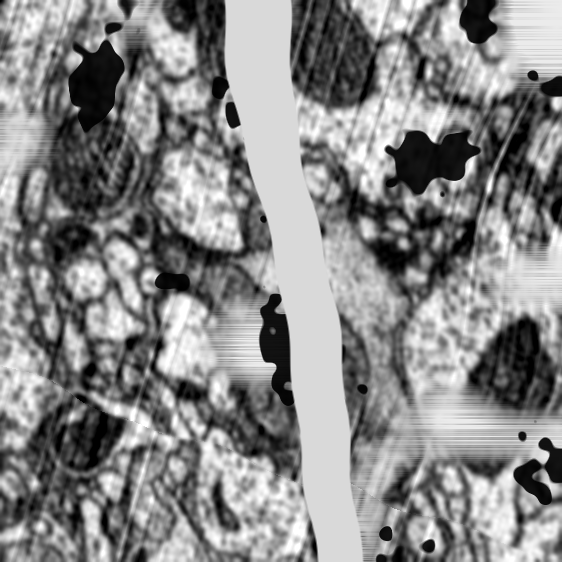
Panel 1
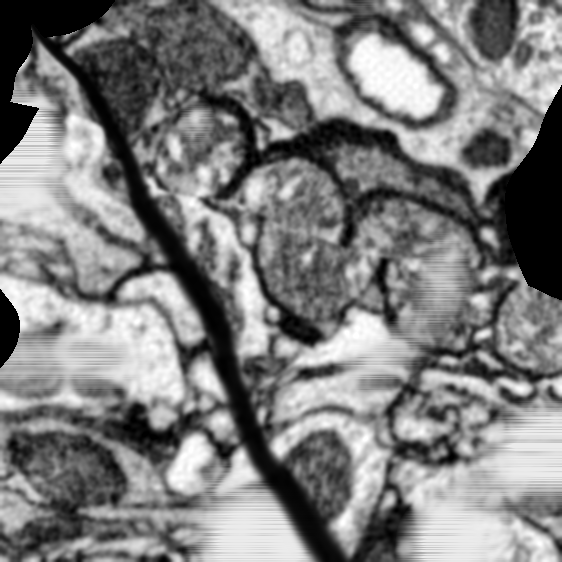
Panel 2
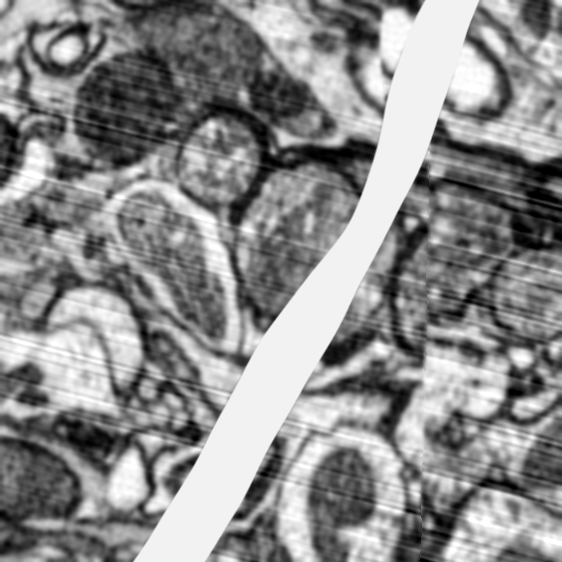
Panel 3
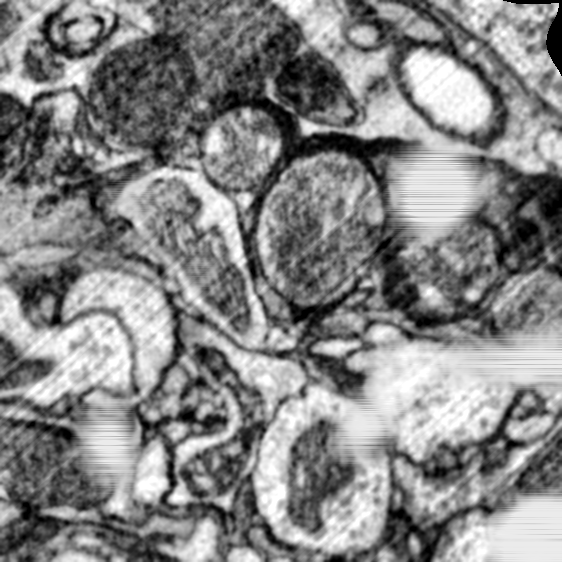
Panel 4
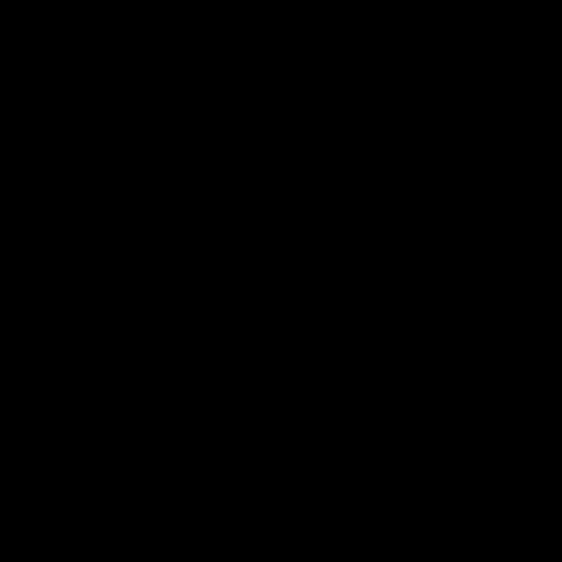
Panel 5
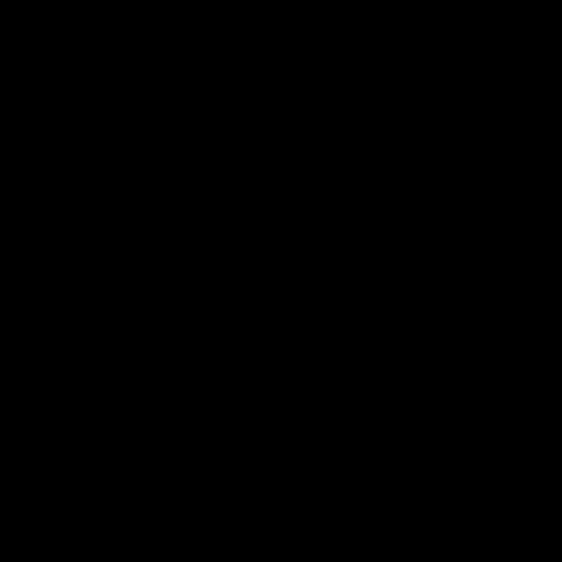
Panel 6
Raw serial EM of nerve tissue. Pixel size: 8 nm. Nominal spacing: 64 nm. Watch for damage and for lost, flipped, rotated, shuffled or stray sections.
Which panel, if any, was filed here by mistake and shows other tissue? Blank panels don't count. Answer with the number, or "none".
1

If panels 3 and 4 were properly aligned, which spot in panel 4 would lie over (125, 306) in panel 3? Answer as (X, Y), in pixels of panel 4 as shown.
(145, 293)

